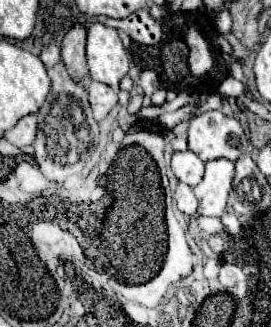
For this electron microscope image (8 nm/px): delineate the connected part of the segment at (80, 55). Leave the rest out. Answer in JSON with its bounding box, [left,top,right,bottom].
[62,25,88,83]

